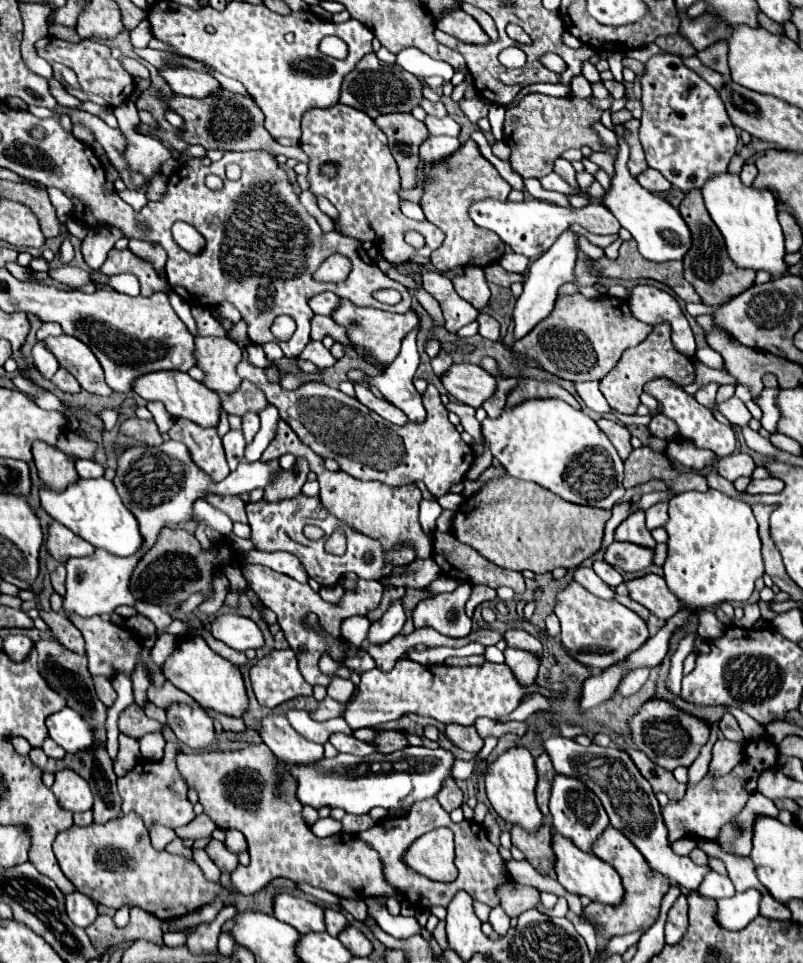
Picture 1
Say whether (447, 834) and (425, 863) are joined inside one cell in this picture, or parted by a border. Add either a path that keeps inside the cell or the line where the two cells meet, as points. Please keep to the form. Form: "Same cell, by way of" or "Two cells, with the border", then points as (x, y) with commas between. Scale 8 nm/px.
Same cell, by way of (428, 868)

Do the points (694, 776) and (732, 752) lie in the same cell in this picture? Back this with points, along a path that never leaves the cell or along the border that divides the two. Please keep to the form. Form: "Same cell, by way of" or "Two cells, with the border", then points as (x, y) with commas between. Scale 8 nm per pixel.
Two cells, with the border (708, 774), (707, 771), (709, 771), (709, 763), (711, 763), (711, 757), (713, 757), (713, 745), (715, 745), (715, 743), (718, 740)

